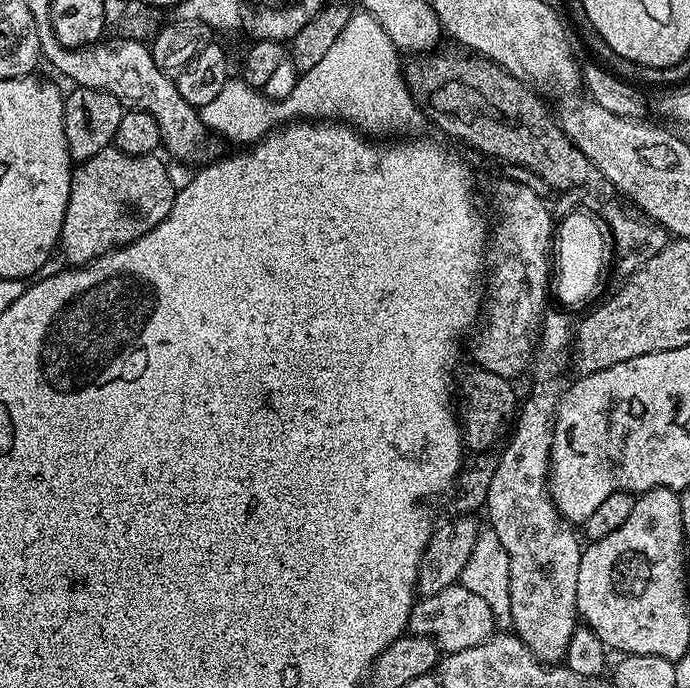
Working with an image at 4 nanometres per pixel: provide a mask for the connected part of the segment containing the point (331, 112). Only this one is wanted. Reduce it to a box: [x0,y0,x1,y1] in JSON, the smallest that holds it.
[276,10,426,138]

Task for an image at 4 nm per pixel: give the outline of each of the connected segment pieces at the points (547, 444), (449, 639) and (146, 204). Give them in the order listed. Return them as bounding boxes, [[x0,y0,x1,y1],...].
[[486,310,582,666],[407,582,495,654],[59,146,177,266]]

